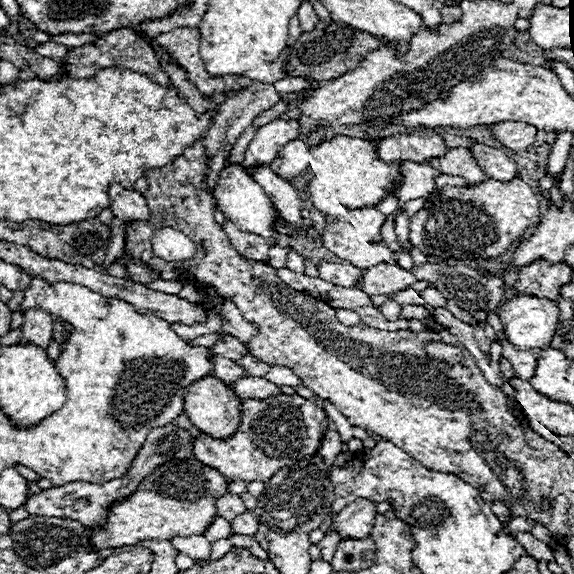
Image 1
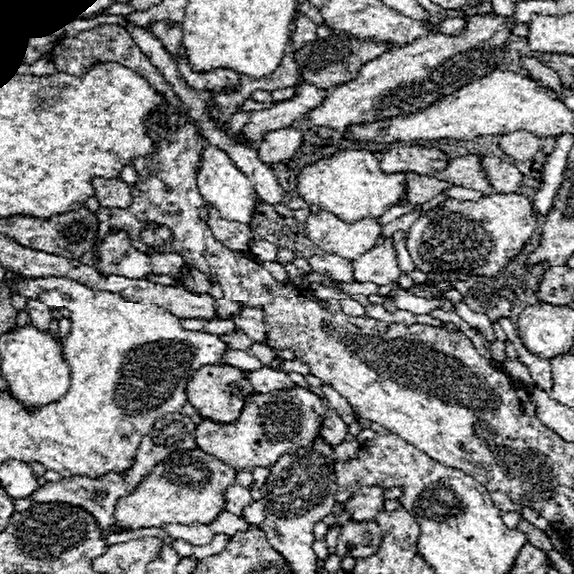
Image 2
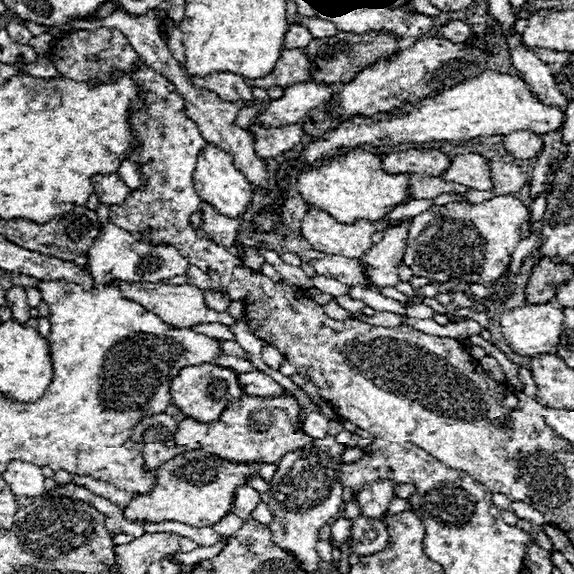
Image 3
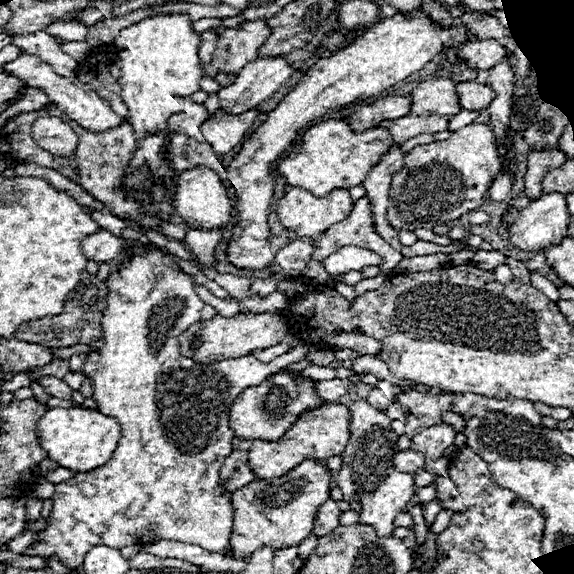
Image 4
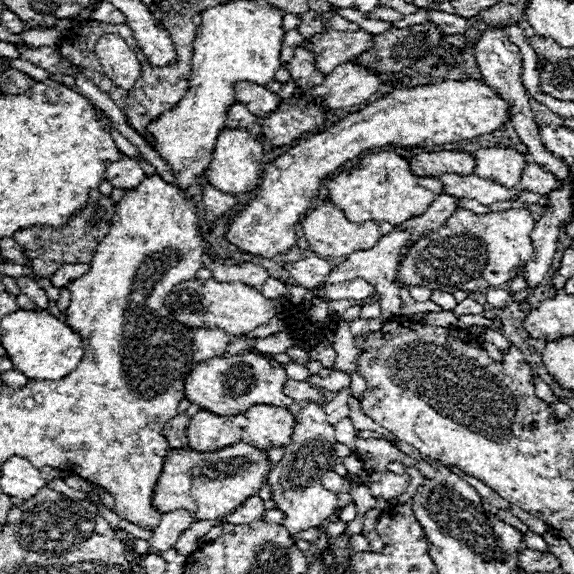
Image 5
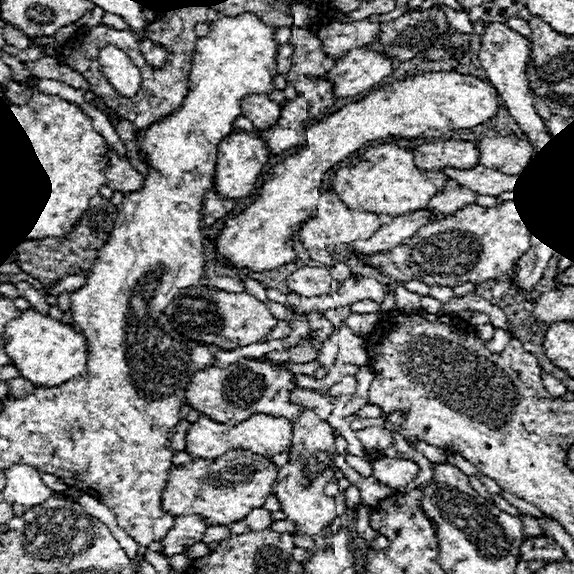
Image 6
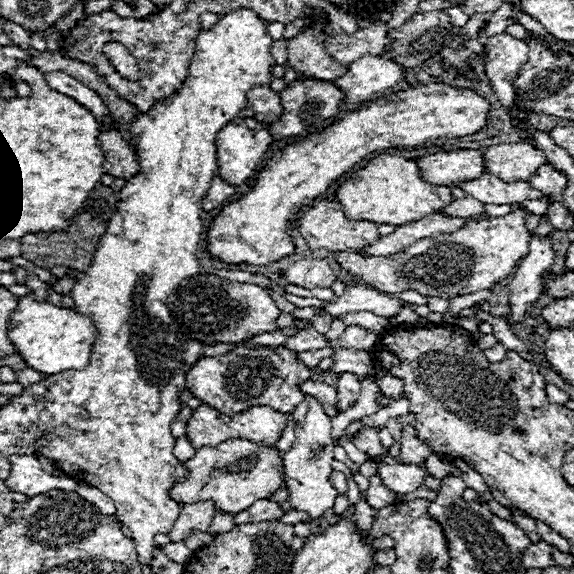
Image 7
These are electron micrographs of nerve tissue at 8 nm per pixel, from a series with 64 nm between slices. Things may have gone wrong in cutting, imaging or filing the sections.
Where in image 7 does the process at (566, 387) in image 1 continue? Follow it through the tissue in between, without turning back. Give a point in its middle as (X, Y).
(569, 354)

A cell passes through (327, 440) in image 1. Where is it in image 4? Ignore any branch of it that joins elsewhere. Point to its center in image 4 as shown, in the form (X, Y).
(379, 398)

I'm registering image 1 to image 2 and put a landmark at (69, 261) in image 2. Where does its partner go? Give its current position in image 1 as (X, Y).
(85, 270)

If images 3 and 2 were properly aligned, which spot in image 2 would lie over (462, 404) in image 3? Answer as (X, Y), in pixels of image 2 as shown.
(482, 402)

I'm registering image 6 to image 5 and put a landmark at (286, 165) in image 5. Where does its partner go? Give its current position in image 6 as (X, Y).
(286, 174)

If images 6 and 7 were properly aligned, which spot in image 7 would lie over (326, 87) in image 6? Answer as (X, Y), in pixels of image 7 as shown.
(326, 96)

